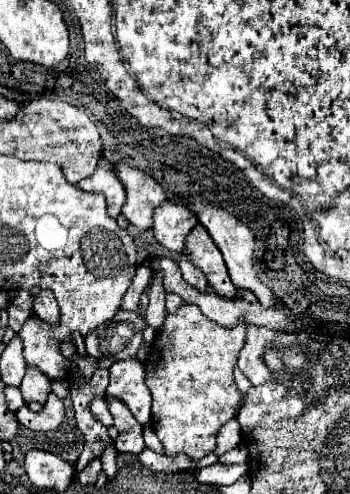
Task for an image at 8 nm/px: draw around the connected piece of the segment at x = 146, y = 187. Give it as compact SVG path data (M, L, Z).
M117 164L113 170L127 194L121 214L137 228L151 228L155 208L167 200L165 190L139 168Z

